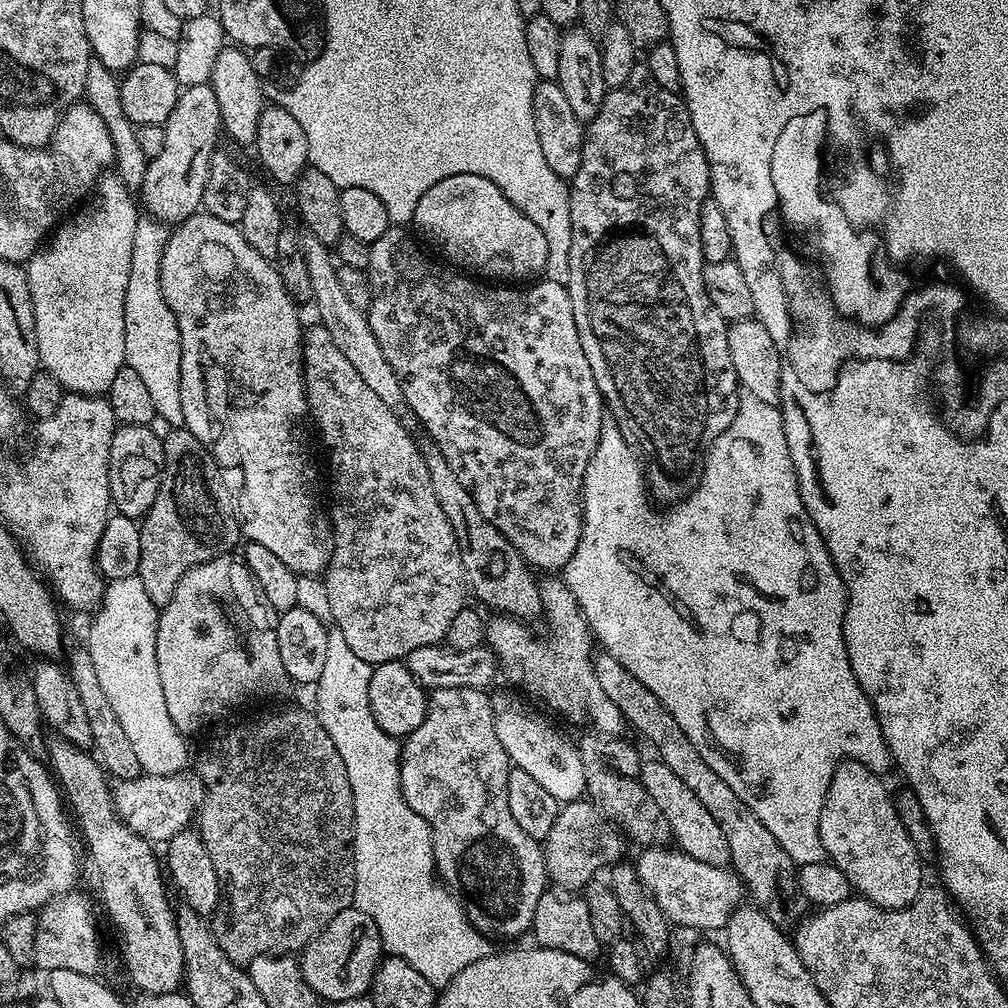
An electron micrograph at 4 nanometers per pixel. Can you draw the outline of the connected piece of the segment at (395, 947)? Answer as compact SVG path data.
M335 626L328 628L326 662L322 665L322 674L316 679L314 685L314 691L316 691L314 711L316 717L322 722L326 734L330 734L330 739L333 740L338 754L342 754L342 762L346 766L346 778L350 778L350 782L352 783L352 797L354 798L352 853L354 854L354 862L356 863L356 885L354 886L354 898L352 902L358 910L362 910L362 914L367 914L368 917L374 920L374 926L378 926L378 934L382 938L384 951L387 955L397 956L406 962L410 962L410 966L414 966L414 970L418 970L418 974L422 974L422 978L426 978L426 982L430 982L438 990L443 990L458 973L466 970L466 966L470 966L470 962L478 962L482 958L493 955L493 941L489 937L483 936L479 930L468 923L468 916L464 913L461 901L435 875L429 874L424 880L423 874L420 873L419 856L428 858L432 855L432 831L428 823L421 816L414 814L414 810L410 810L410 806L400 789L401 741L397 737L386 734L382 730L382 726L378 726L378 722L374 722L374 714L370 714L370 674L372 673L372 669L373 665L362 662L362 658L358 658L358 654L354 654L354 650L350 650L350 645L346 643L346 638L342 638L342 630L338 630Z

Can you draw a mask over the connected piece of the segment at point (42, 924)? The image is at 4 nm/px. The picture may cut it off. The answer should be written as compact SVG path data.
M81 890L64 892L61 896L55 896L52 901L39 909L36 917L38 934L34 938L34 954L32 961L35 967L44 968L45 973L54 970L74 970L78 974L96 976L100 968L100 928L96 925L96 912L92 909L92 900Z

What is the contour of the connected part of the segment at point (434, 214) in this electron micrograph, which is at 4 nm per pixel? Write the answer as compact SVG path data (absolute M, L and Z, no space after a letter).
M454 174L434 182L418 202L414 224L453 260L453 265L469 273L493 276L496 282L524 282L528 275L536 278L544 272L546 238L542 238L542 230L485 176Z

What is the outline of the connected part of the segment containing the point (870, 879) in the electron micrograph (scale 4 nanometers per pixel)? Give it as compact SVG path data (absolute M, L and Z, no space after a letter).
M841 760L826 790L826 800L822 806L821 817L818 818L818 834L822 838L825 857L838 870L842 870L851 887L863 899L885 910L905 908L916 901L925 887L925 865L914 850L914 842L910 842L910 834L906 834L906 826L902 826L902 818L898 818L898 810L894 810L893 793L890 788L888 792L887 786L880 780L883 779L877 773L862 766L857 760Z

